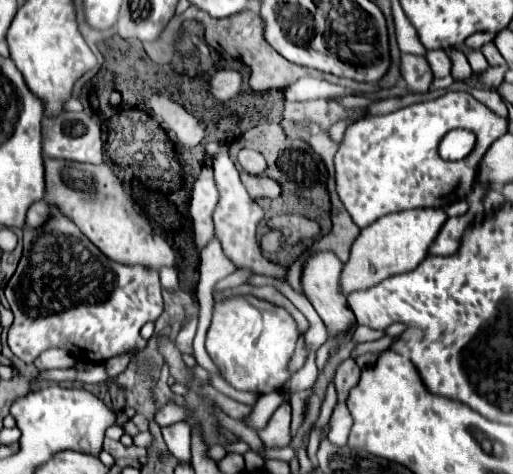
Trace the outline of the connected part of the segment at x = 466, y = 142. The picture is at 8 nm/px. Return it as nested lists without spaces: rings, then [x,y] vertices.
[[[451,130],[439,144],[439,156],[443,160],[463,160],[475,148],[475,134],[469,130]]]

